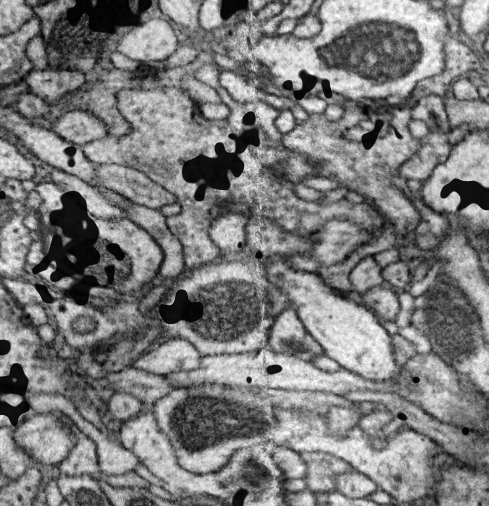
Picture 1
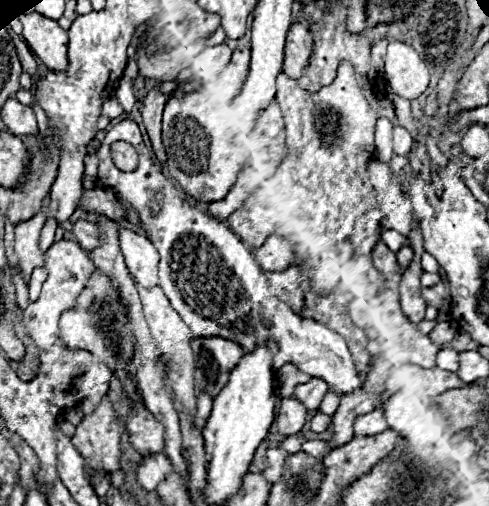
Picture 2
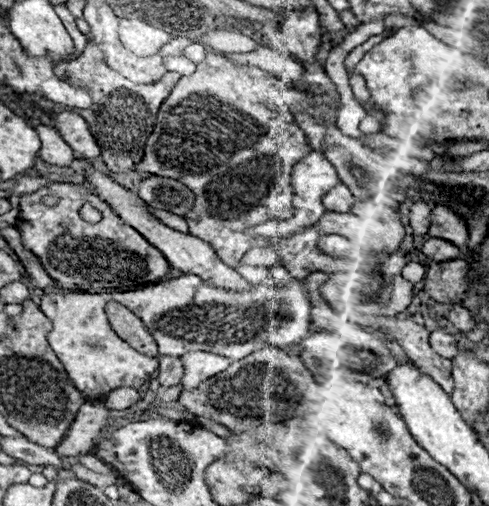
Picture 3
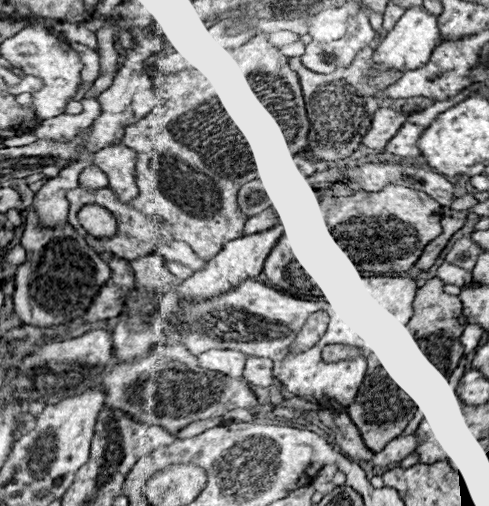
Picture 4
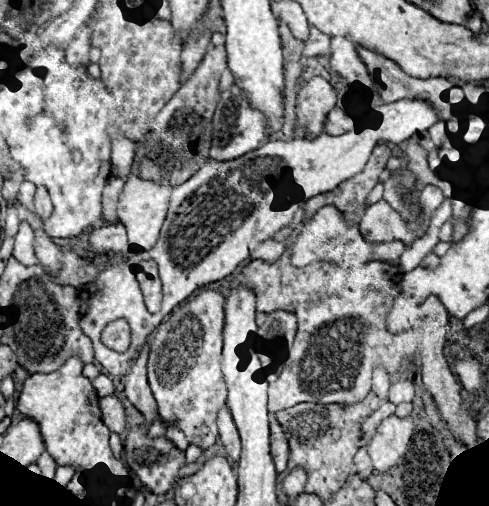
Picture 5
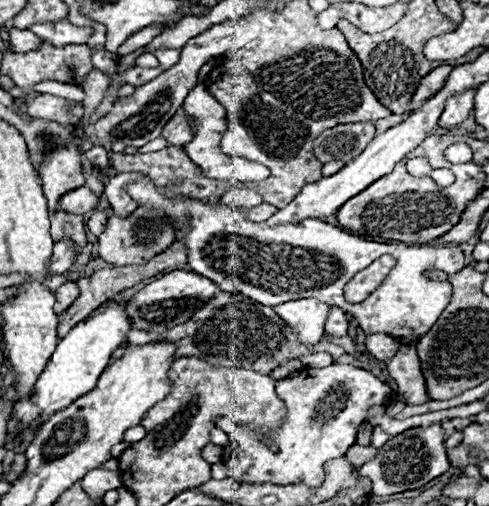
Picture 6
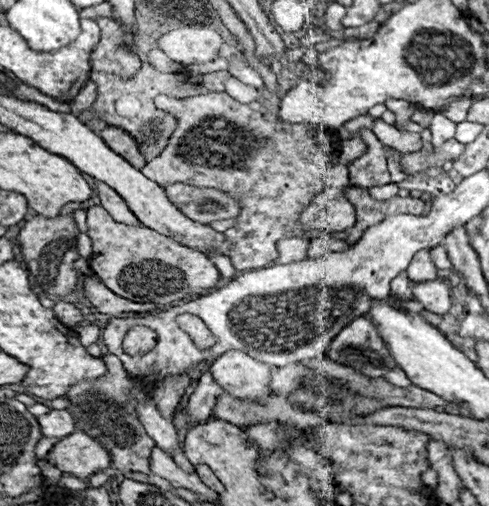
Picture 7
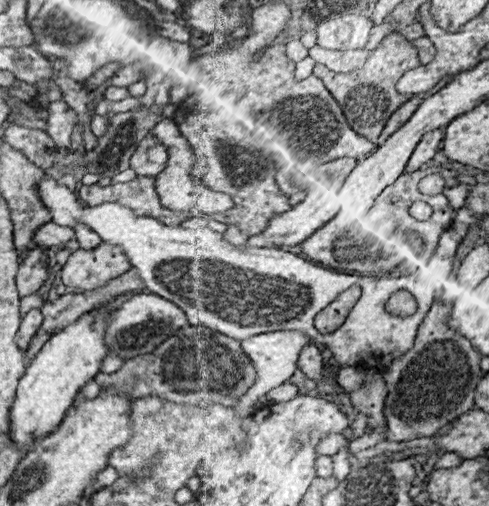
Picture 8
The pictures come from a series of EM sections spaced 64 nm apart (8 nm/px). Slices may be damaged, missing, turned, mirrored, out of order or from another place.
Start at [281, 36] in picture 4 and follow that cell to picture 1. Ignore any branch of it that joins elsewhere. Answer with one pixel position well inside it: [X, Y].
[209, 75]

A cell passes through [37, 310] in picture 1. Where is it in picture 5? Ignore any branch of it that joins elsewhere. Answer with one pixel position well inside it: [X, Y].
[102, 384]

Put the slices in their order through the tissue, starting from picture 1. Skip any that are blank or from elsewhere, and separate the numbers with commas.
1, 2, 7, 5, 8, 6, 3, 4

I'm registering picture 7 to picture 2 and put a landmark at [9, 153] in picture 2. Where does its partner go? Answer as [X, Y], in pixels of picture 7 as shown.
[88, 445]

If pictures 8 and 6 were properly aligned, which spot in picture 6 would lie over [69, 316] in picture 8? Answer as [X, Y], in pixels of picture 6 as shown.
[106, 292]

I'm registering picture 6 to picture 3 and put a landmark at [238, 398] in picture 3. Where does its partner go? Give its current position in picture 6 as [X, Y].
[262, 340]

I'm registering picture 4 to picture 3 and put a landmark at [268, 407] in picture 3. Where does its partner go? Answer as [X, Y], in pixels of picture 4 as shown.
[147, 407]

